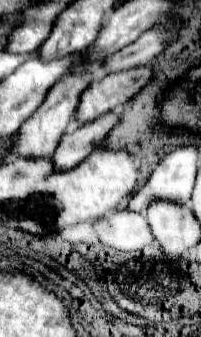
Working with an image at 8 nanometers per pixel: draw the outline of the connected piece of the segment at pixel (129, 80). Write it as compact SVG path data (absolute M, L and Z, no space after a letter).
M138 67L122 73L110 73L102 79L94 79L92 85L80 95L80 103L74 111L74 119L84 125L96 117L118 111L128 99L132 99L152 79L150 67Z

